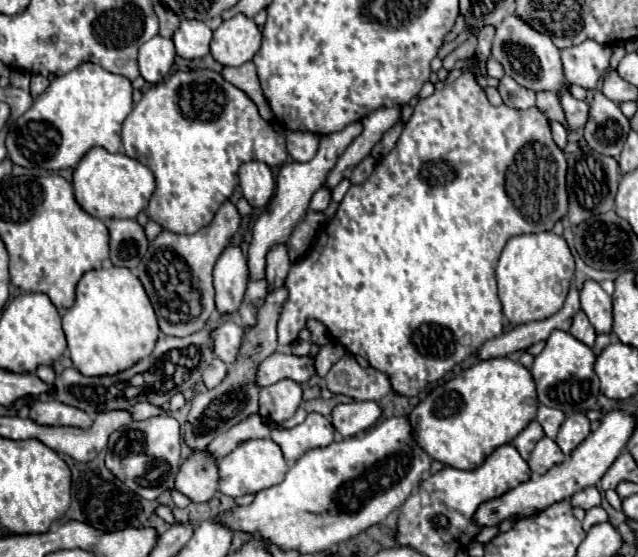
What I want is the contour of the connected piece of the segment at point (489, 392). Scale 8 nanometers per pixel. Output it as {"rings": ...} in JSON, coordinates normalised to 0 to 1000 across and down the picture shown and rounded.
{"rings":[[[768,643],[677,700],[639,754],[652,794],[674,822],[718,844],[743,844],[781,801],[799,797],[840,750],[840,736],[840,689],[831,664],[799,643]]]}

